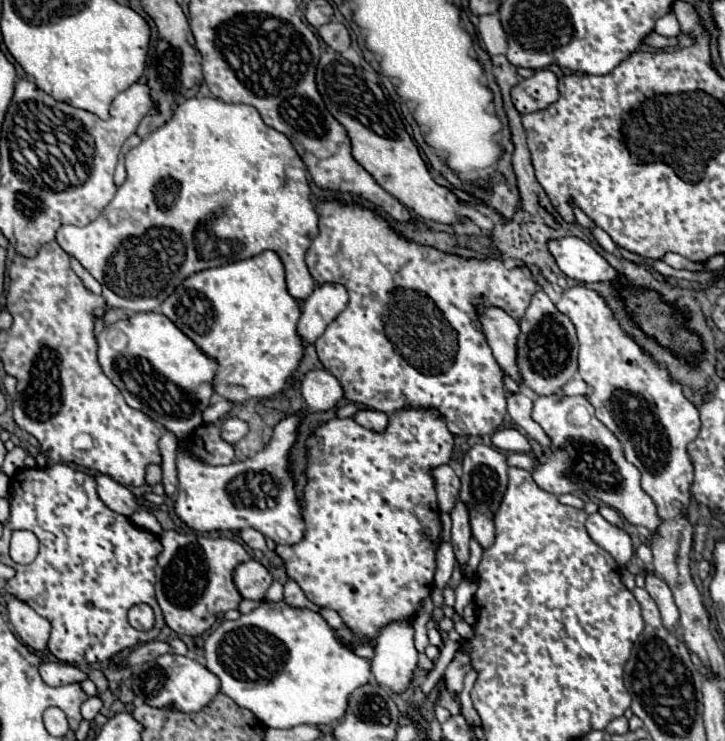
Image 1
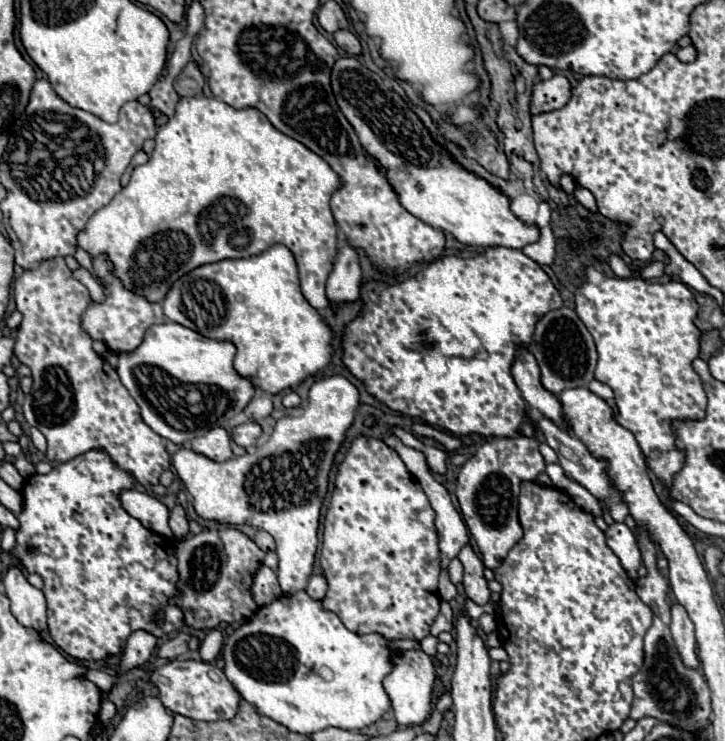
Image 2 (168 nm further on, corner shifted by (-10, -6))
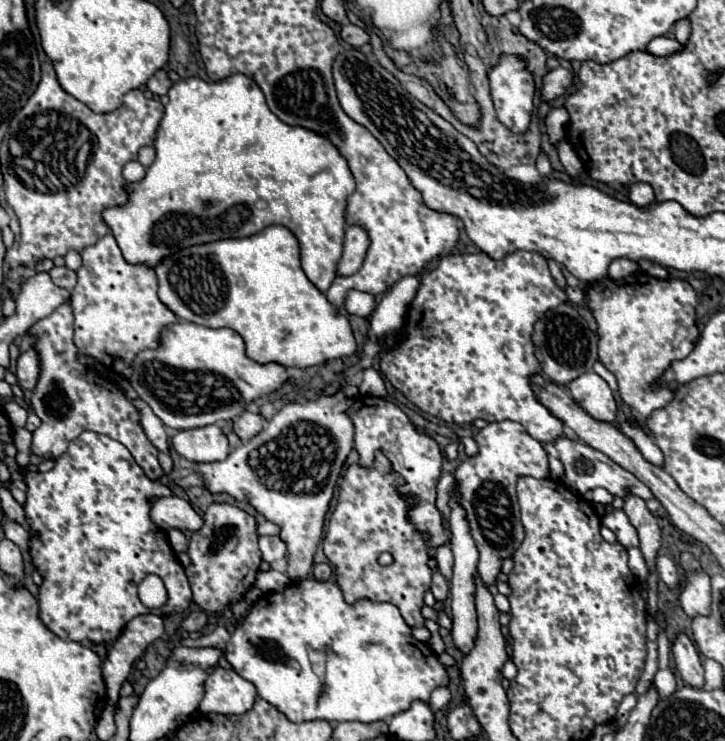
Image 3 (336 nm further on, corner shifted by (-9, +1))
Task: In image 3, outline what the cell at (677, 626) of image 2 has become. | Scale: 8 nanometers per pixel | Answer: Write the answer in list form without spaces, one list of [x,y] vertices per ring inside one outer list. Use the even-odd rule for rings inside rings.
[[[685,633],[677,635],[677,639],[673,643],[673,655],[675,655],[677,671],[681,673],[683,681],[695,689],[703,689],[703,685],[705,685],[703,665],[701,665],[695,643]]]

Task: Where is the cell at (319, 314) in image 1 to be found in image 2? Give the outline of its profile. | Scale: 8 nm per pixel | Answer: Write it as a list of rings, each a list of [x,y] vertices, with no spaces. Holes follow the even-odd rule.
[[[344,246],[334,260],[334,268],[326,282],[326,298],[330,300],[334,312],[338,312],[344,304],[358,300],[360,282],[362,282],[362,270],[358,256],[354,248]]]

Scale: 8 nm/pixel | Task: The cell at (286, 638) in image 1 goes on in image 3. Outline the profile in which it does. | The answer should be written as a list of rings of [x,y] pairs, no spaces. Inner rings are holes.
[[[301,579],[291,583],[283,593],[263,595],[253,603],[247,617],[237,623],[225,647],[225,657],[243,679],[257,687],[261,699],[275,705],[295,723],[313,719],[375,723],[403,713],[413,701],[429,703],[433,689],[449,685],[449,675],[439,657],[427,643],[411,635],[411,627],[393,603],[375,603],[369,599],[347,603],[333,581]],[[309,649],[325,653],[327,671],[323,679],[313,673]]]

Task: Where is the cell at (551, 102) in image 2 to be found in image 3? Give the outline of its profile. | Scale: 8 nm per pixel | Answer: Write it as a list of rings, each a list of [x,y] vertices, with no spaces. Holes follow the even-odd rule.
[[[557,67],[553,71],[549,71],[543,79],[543,101],[553,101],[557,97],[561,97],[565,93],[565,89],[573,83],[573,75],[563,69],[563,67]]]

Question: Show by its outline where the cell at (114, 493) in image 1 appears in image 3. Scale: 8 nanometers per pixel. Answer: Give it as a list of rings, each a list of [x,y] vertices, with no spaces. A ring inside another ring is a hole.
[[[161,497],[153,501],[151,519],[163,531],[179,529],[179,531],[199,531],[203,525],[203,517],[191,507],[189,501],[181,497]]]

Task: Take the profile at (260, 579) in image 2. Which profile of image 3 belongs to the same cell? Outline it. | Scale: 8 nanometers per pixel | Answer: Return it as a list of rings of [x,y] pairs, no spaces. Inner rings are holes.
[[[261,571],[255,579],[255,585],[263,591],[263,593],[279,593],[281,589],[285,589],[285,585],[289,585],[289,577],[285,573],[279,571]]]

